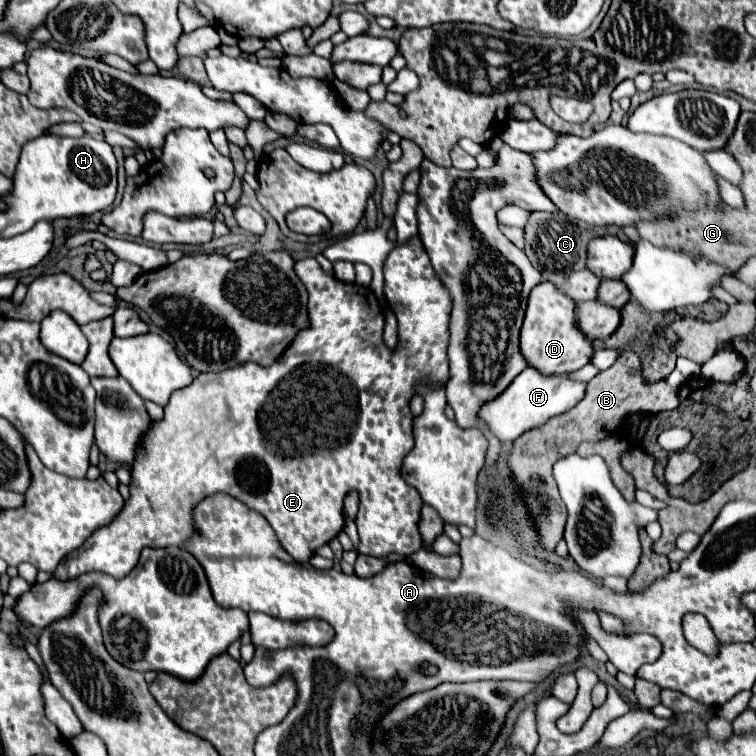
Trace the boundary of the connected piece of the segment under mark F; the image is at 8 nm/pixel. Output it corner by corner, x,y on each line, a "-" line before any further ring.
528,366
512,380
512,384
500,396
496,396
494,400
488,400
480,406
478,420
482,424
486,424
488,430
504,446
510,446
526,430
538,428
542,424
546,424
550,418
576,406
584,396
584,388
586,388
586,384
572,382
566,376
542,376
540,372
536,372
534,368

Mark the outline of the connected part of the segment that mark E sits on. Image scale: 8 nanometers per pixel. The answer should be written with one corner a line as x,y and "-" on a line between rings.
420,238
416,240
408,240
406,244
394,248
388,258
384,260
384,294
388,296
390,308
398,318
398,328
400,328
400,346
396,350
390,350
384,346
383,330
385,325
385,316
382,312
382,307
379,304
375,294
365,287
357,287
356,284
349,284
336,280
334,276
326,274
320,264
314,258
304,258
296,262
296,274
304,280
304,286
308,288
308,314
310,314
310,326
306,330
300,332
300,336
296,336
292,340
292,344
286,348
286,352
270,366
258,366
256,362
246,362
238,368
230,368
226,372
202,372
198,374
190,386
176,390
168,404
164,406
164,416
162,420
152,420
150,428
146,428
146,436
142,436
142,442
138,444
136,450
136,458
132,462
132,482
130,482
130,498
124,502
122,510
112,518
110,524
100,526
96,532
92,532
92,536
86,540
86,544
74,552
70,552
68,556
64,556
60,560
60,564
56,566
56,570
52,572
54,580
74,580
86,572
102,572
114,578
124,578
136,564
138,564
138,556
142,552
142,548
146,546
154,546
154,548
162,548
162,546
182,546
184,540
192,534
192,508
210,494
216,492
228,492
230,496
242,500
244,504
248,504
248,508
254,508
256,512
260,512
270,526
274,528
280,544
284,546
284,550
300,564
308,564
308,560
312,558
312,554
316,554
316,550
324,544
328,544
332,538
336,538
342,530
344,530
344,498
348,492
356,490
360,494
360,510
358,510
355,518
356,526
358,526
358,534
360,534
360,554
370,554
370,556
378,556
378,558
386,558
388,554
400,554
400,556
410,556
412,552
420,550
422,538
418,534
418,518
420,518
420,508
422,508
422,500
418,496
416,488
406,486
406,482
400,476
400,466
404,456
410,452
410,448
414,446
414,438
412,438
412,412
408,408
410,398
416,394
414,384
420,378
432,378
436,382
446,382
448,380
448,358
446,358
446,344
448,344
448,316
450,316
450,294
448,290
442,286
442,282
438,280
430,258
420,242

